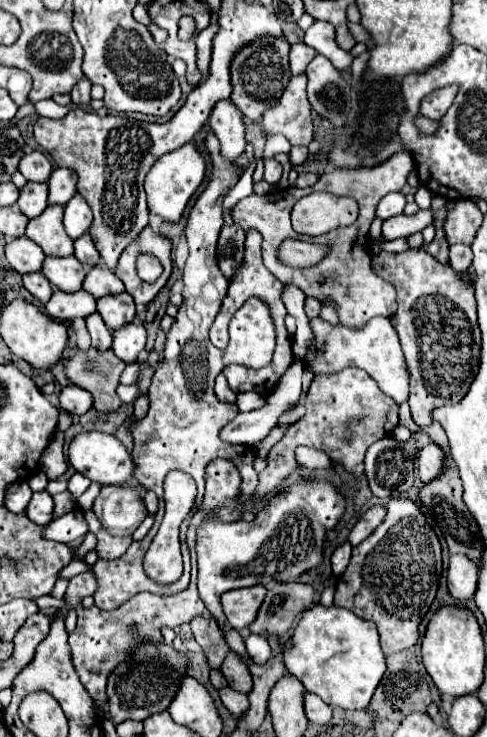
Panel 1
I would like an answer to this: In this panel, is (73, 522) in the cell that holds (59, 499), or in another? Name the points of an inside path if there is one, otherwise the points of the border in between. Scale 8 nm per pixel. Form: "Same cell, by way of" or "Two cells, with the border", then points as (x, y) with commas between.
Two cells, with the border (54, 518), (59, 518), (60, 516), (67, 514), (68, 512), (74, 511), (77, 507)

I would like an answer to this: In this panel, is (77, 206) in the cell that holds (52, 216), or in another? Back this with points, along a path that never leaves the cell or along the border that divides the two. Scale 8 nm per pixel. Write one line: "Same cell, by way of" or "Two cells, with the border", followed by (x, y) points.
Two cells, with the border (63, 207), (63, 223), (66, 232), (74, 241)

